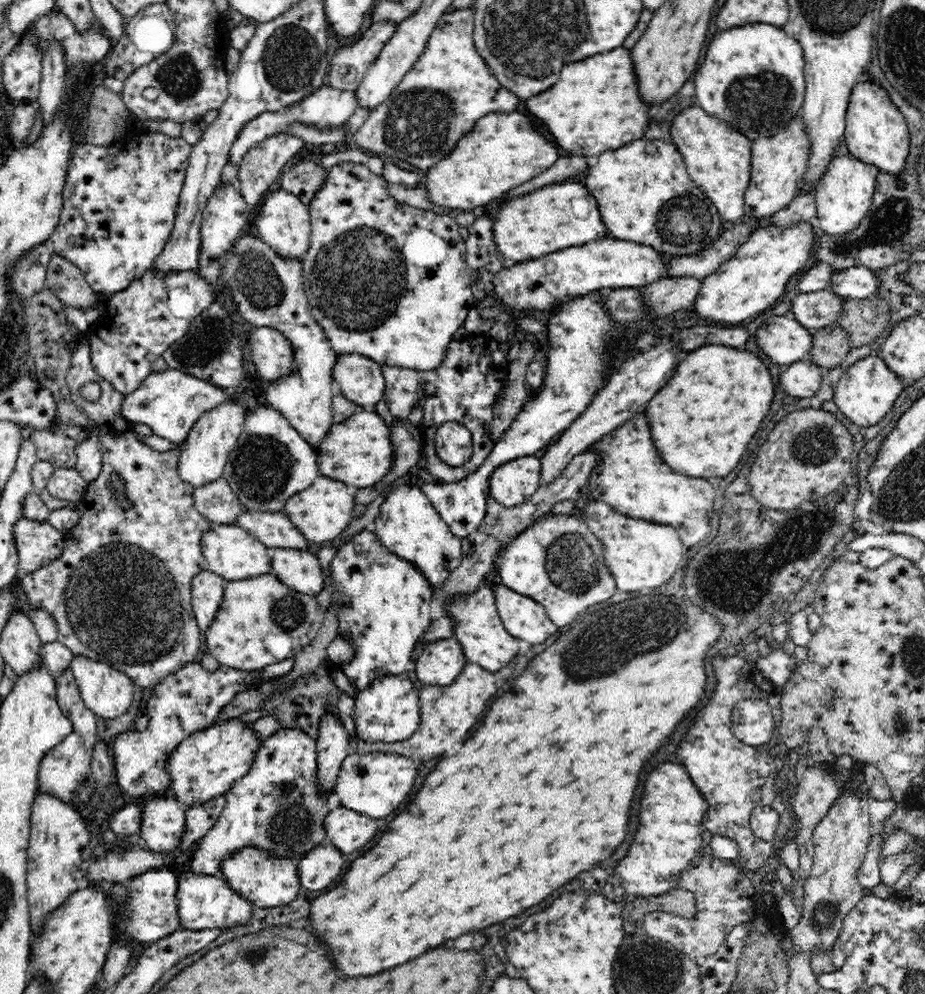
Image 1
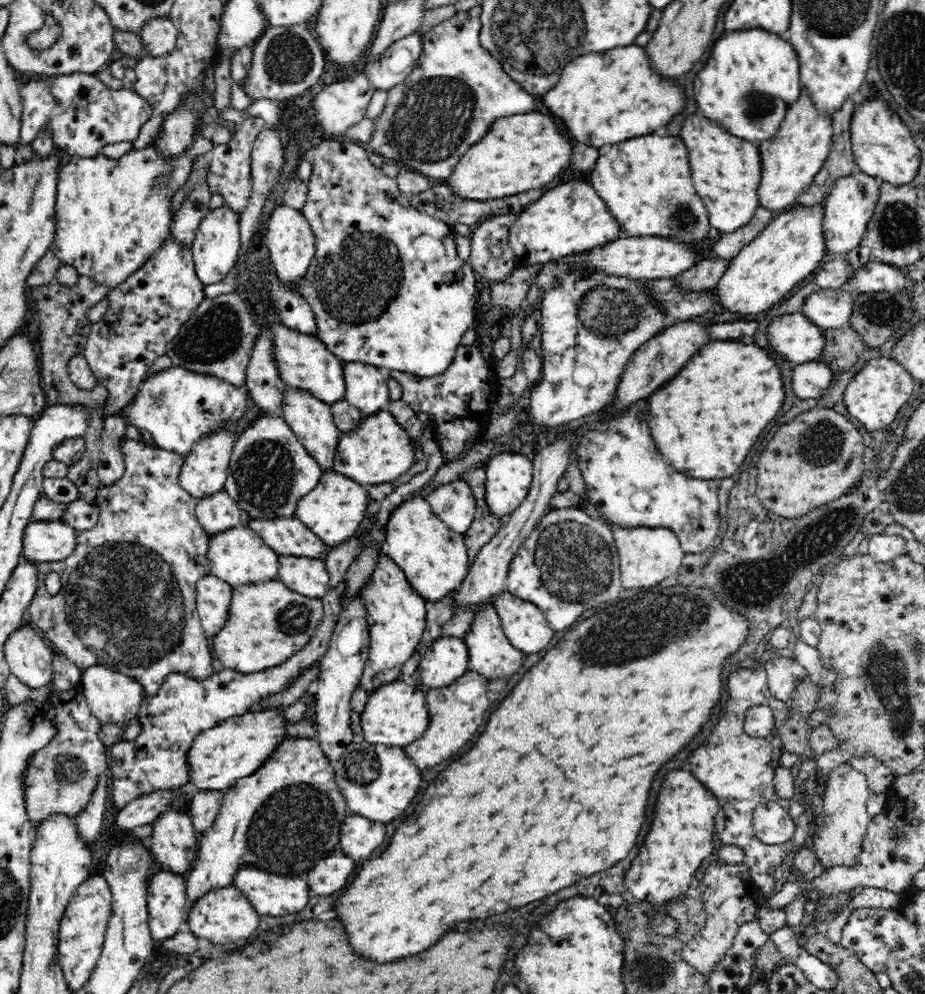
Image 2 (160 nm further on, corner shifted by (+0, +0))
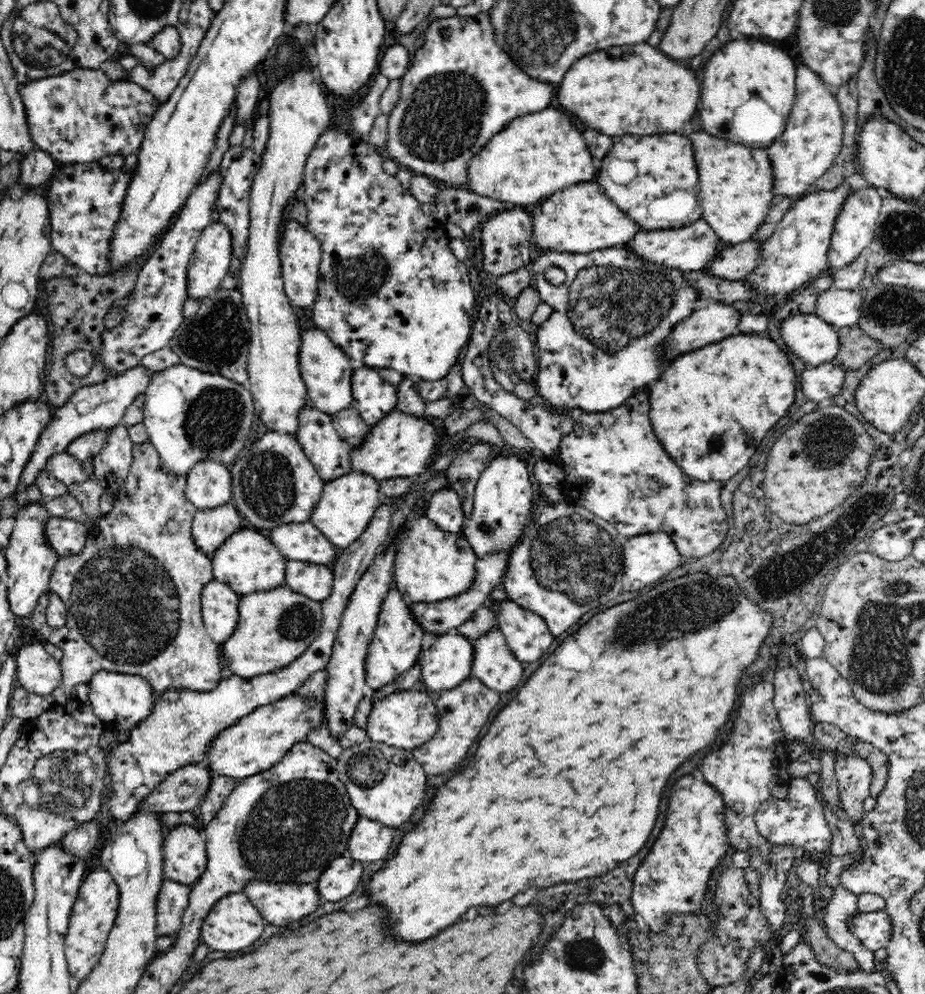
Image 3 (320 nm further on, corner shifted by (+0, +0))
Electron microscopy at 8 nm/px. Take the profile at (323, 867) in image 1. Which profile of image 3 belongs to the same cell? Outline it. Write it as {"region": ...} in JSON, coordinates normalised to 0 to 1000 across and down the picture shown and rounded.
{"region":[[[379,861],[358,865],[357,871],[346,879],[341,890],[348,905],[376,903],[391,885],[391,869]]]}

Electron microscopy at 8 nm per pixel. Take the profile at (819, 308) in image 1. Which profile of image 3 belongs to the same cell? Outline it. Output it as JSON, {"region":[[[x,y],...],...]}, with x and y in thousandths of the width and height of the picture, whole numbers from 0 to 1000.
{"region":[[[901,290],[886,296],[880,316],[905,331],[923,328],[932,318],[932,298],[922,292]]]}

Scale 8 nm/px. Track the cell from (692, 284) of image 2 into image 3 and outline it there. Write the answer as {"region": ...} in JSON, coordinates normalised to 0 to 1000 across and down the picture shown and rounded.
{"region":[[[804,242],[777,254],[761,268],[761,275],[778,281],[797,283],[808,277],[818,265],[816,258],[823,243]]]}

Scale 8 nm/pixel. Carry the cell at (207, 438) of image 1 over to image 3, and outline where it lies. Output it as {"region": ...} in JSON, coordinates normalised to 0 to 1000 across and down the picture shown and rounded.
{"region":[[[225,460],[212,464],[201,477],[201,501],[213,513],[227,513],[251,505],[251,480],[242,464]]]}

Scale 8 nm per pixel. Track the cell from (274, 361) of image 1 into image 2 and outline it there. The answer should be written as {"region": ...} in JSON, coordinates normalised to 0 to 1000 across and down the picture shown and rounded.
{"region":[[[294,326],[291,331],[291,340],[293,340],[293,360],[305,384],[315,389],[333,391],[352,406],[358,407],[373,400],[370,372],[372,364],[355,352],[354,347],[344,338],[336,340],[335,337],[323,336],[322,333],[303,326]]]}

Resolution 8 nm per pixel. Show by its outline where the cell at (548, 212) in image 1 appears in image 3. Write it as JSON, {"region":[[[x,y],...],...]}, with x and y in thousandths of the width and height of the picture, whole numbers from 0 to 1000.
{"region":[[[640,183],[610,189],[597,199],[592,198],[590,202],[577,207],[575,213],[571,212],[576,221],[573,243],[577,257],[590,254],[629,256],[652,249],[676,247],[678,242],[690,235],[690,231],[694,231],[685,229],[685,223],[677,221],[677,217],[672,217],[672,211],[666,205],[659,205],[651,189],[646,189],[646,185]]]}

